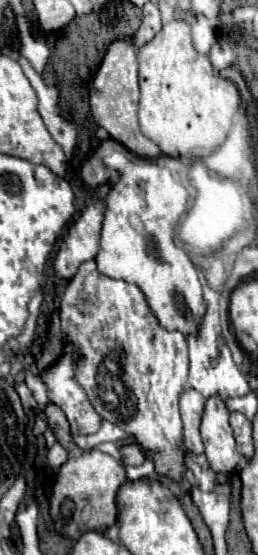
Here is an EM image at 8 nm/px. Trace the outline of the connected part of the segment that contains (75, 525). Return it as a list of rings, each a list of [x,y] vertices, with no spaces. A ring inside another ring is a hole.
[[[47,403],[43,409],[43,415],[47,417],[49,429],[53,431],[55,439],[69,451],[69,459],[59,469],[53,495],[51,495],[51,515],[55,519],[55,529],[73,539],[87,529],[95,529],[95,531],[107,529],[117,519],[117,491],[127,481],[123,463],[101,451],[95,451],[95,449],[85,451],[77,447],[69,429],[65,429],[63,425],[63,411],[55,403]],[[103,463],[105,463],[105,471],[101,471]]]

